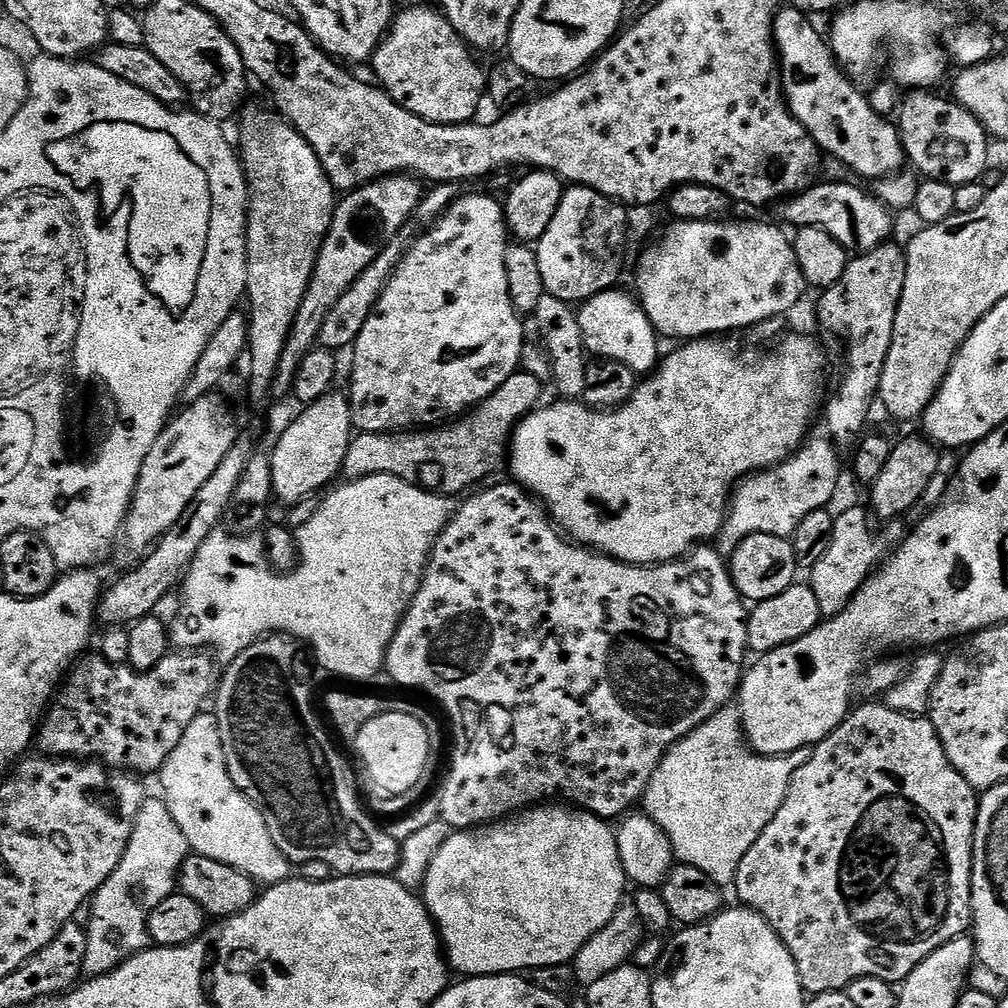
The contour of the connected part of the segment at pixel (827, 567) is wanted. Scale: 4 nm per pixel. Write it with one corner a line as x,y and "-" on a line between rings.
867,507
864,508
848,508
845,512
835,513
836,521
830,546
826,549
826,555
818,558
818,562
814,562
810,570
810,583
814,598
818,598
821,617
837,616
885,559
886,551
884,552
883,546
872,541
872,528
868,525
870,512

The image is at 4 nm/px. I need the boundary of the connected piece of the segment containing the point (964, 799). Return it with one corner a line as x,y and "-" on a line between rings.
880,702
880,704
858,704
849,711
848,715
844,717
844,721
821,744
815,745
809,751
808,760
800,765
799,770
793,772
790,778
790,786
786,790
784,801
778,810
778,814
774,814
774,818
770,818
766,830
762,830
758,842
754,842
754,846
750,846
750,850
746,850
746,858
742,858
734,881
736,896
740,899
737,901
743,907
753,908
758,914
762,914
762,918
766,918
766,922
778,934
778,938
782,938
786,950
790,950
790,958
794,958
794,966
798,968
798,978
809,997
826,994
827,992
845,991
850,986
850,982
854,982
858,978
882,978
887,984
899,985
928,955
938,950
944,943
965,935
972,927
972,838
974,836
974,826
976,825
977,789
972,788
970,782
966,782
966,778
962,778
962,774
958,774
958,770
950,762
950,758
938,738
936,728
932,725
928,716
911,716
888,707
887,703
884,702

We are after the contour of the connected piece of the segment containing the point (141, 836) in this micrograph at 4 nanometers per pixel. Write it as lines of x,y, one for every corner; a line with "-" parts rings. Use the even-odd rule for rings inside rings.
147,797
127,844
122,862
92,898
83,973
89,977
109,975
118,965
149,947
147,918
158,903
176,888
182,862
190,855
186,836
159,797

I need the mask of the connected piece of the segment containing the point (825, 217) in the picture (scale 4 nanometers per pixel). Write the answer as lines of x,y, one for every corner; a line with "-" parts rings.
818,182
799,195
785,199
779,205
779,219
797,229
823,228
849,252
869,252
891,237
893,215
882,201
866,192
846,182

